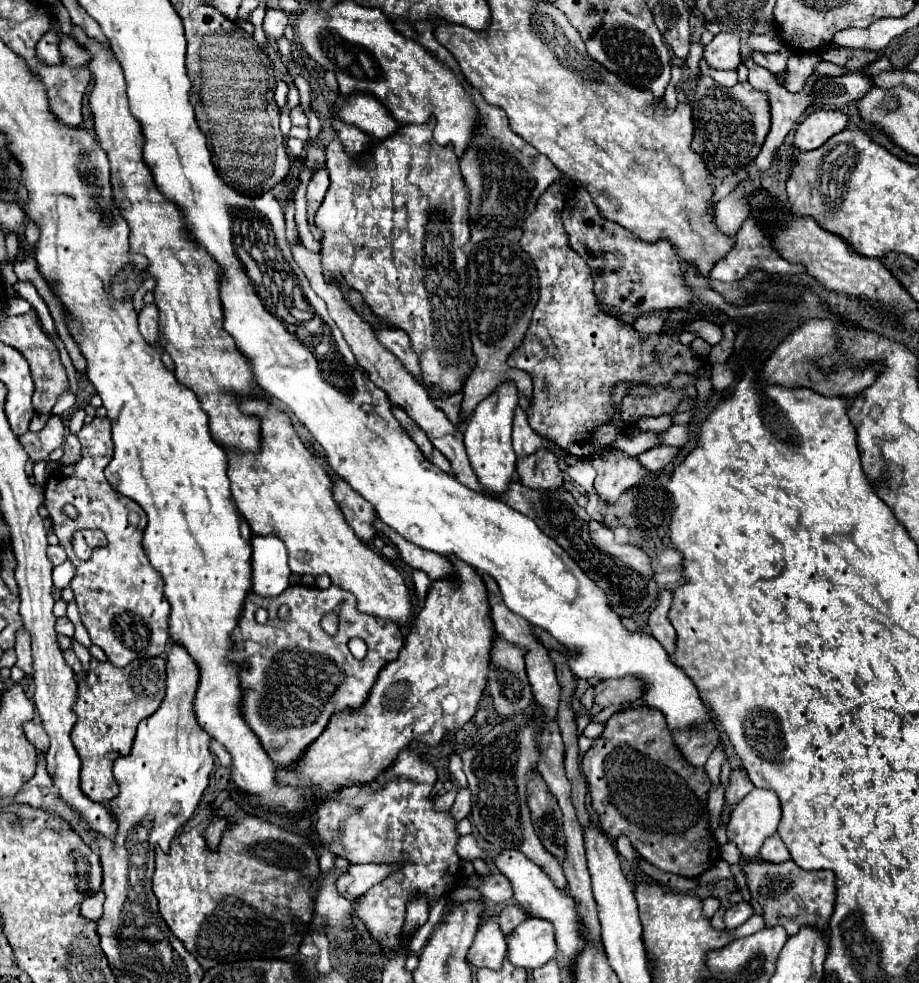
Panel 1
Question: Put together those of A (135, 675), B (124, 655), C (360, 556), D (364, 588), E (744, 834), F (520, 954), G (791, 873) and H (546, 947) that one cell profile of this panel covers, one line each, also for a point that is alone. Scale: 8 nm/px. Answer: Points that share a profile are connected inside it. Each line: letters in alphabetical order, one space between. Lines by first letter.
A
B
C D
E
F H
G

